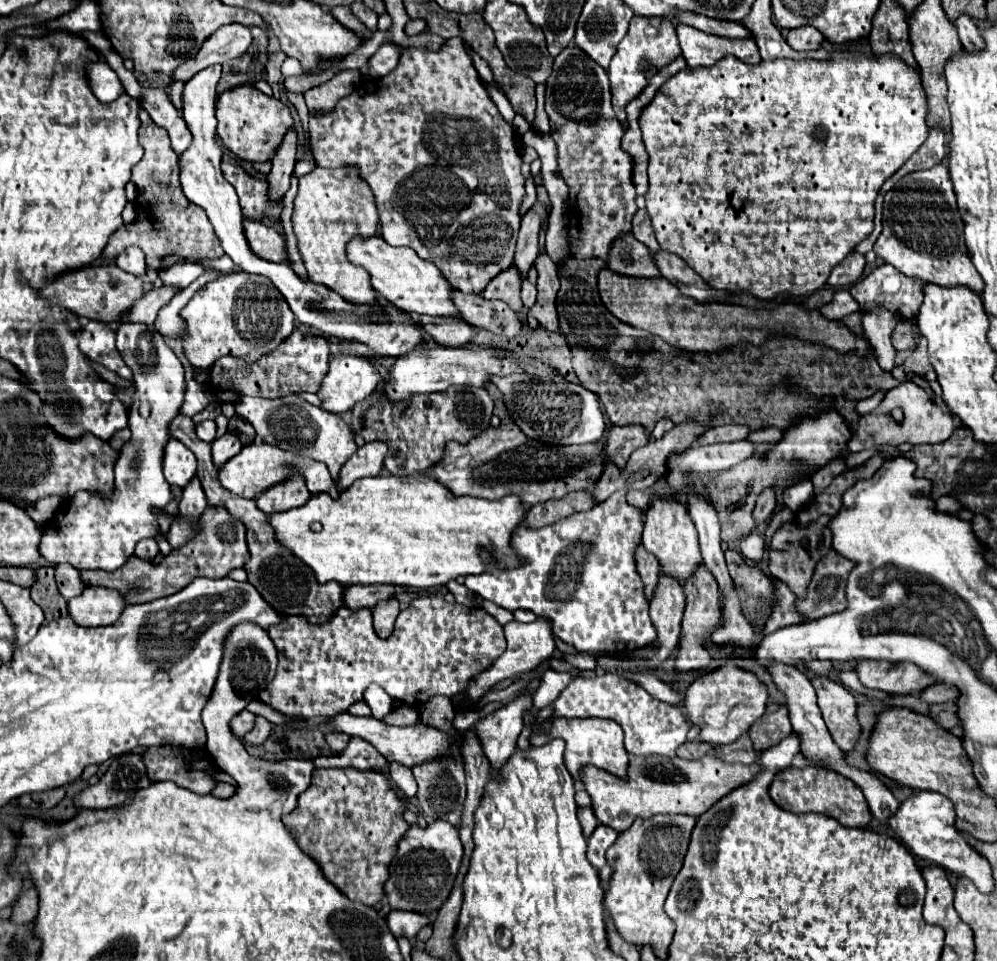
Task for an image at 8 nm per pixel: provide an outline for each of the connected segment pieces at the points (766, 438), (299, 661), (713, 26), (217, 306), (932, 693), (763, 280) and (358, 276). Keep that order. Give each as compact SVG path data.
M766 427L750 433L747 440L755 445L755 450L758 450L760 444L775 444L782 438L782 435L782 429Z
M443 597L415 599L405 611L399 613L395 631L389 639L377 637L369 609L351 611L347 607L337 609L335 617L327 625L307 625L303 617L285 617L277 625L271 625L267 633L277 647L279 667L273 681L259 693L259 699L283 715L299 719L328 717L347 711L353 703L363 699L363 691L371 683L381 685L389 697L413 707L419 707L425 697L431 695L453 697L467 687L467 681L471 681L475 673L491 667L491 661L495 661L495 657L499 657L505 649L503 625L499 625L495 617L483 609L447 603Z
M677 13L677 19L681 19L681 23L691 25L695 29L701 29L701 31L711 33L711 35L727 37L727 39L749 39L751 37L749 29L745 29L741 23L715 21L709 17L695 17L693 13Z
M245 271L223 275L217 281L207 283L191 297L179 315L187 325L183 335L183 353L191 367L199 371L211 369L223 355L255 363L277 349L277 345L295 329L295 315L277 287L267 277Z
M935 683L921 693L921 699L925 703L947 703L947 701L955 701L957 697L959 697L959 689L955 685L945 685L945 683Z
M833 53L833 59L831 61L793 61L793 59L777 59L777 61L761 61L759 65L747 65L735 57L723 57L719 63L715 63L713 67L707 67L707 69L683 69L681 73L677 73L675 77L671 77L661 89L659 93L655 95L655 99L643 109L641 113L641 119L639 119L639 125L641 125L641 131L643 131L643 143L647 147L647 153L649 153L649 191L645 195L647 199L647 211L649 211L649 217L651 217L651 223L653 223L653 229L655 229L655 237L661 245L663 251L669 251L669 253L675 253L679 255L691 269L695 269L705 281L707 285L711 285L713 289L719 289L719 291L731 291L731 293L749 293L761 301L773 301L775 297L779 295L789 295L789 297L809 297L811 293L815 293L817 289L821 289L825 283L827 283L827 277L831 273L831 269L841 263L853 249L855 245L859 245L863 239L867 239L873 231L873 217L875 217L875 197L881 189L881 185L923 145L923 141L927 139L929 135L929 127L927 127L927 121L925 121L925 115L927 115L927 99L925 99L925 93L923 93L923 87L921 87L921 79L919 79L919 73L913 71L907 63L899 61L899 57L891 57L891 55L883 55L881 59L873 59L873 57L867 57L867 55L861 55L861 53Z
M315 167L309 175L301 177L291 221L299 241L299 251L313 283L325 285L339 293L345 301L357 305L377 303L377 293L371 285L369 273L347 259L347 243L355 235L371 237L379 223L373 193L367 189L367 183L359 179L355 169Z

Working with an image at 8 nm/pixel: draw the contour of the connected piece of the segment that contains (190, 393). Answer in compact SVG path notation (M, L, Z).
M195 379L187 381L187 393L185 393L185 403L183 403L181 413L187 417L193 417L193 415L201 413L201 409L205 409L208 405L209 400L205 396L202 386Z

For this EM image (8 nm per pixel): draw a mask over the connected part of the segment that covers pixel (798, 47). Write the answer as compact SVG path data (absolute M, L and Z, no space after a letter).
M805 25L805 27L799 27L799 29L791 29L785 39L795 51L815 51L825 41L825 37L817 29L811 29L811 25Z

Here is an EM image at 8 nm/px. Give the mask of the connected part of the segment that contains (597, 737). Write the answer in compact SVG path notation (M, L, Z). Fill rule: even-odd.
M531 711L525 713L523 717L525 725L531 725L531 735L529 735L529 743L533 747L545 745L555 737L561 737L565 741L565 767L569 769L569 773L573 775L575 781L579 781L579 769L583 765L593 765L599 769L605 769L613 775L625 777L627 773L627 763L629 763L629 755L623 747L623 729L611 721L611 719L565 719L565 717L555 717L551 721L549 729L543 729L541 725L535 725L535 715Z

